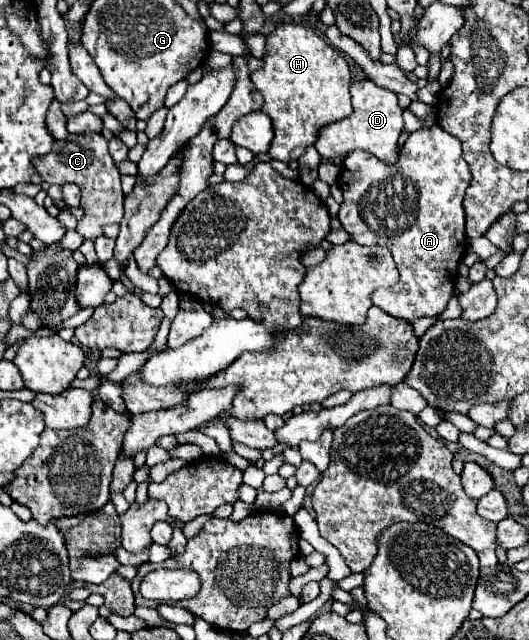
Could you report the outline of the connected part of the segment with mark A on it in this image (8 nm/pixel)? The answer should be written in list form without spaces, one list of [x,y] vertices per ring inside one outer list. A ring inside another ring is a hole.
[[[434,125],[406,139],[402,161],[394,167],[382,165],[366,151],[352,151],[342,163],[344,203],[338,213],[342,227],[356,243],[388,247],[400,271],[398,285],[374,293],[374,305],[392,317],[412,323],[418,317],[440,315],[454,295],[458,265],[466,251],[462,199],[470,183],[470,169],[460,151],[460,141]]]

